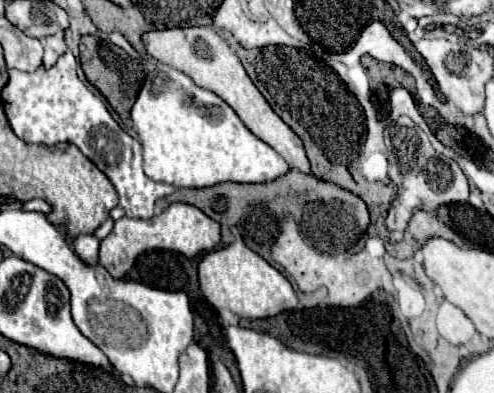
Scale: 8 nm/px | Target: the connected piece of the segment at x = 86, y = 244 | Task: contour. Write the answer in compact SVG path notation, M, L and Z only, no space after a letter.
M82 234L82 236L72 238L72 246L74 246L76 254L90 264L94 264L98 260L98 244L100 244L100 240L92 234Z

